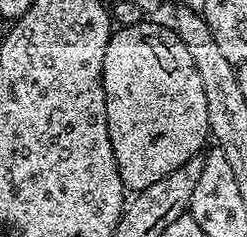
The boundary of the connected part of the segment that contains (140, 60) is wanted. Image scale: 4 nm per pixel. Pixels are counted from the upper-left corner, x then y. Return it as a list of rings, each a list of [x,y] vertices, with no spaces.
[[[144,21],[137,25],[119,27],[107,46],[104,67],[104,86],[107,88],[107,127],[111,130],[118,165],[124,182],[138,193],[161,177],[169,177],[173,169],[200,154],[203,142],[209,139],[209,101],[203,77],[199,72],[191,46],[174,26]]]

